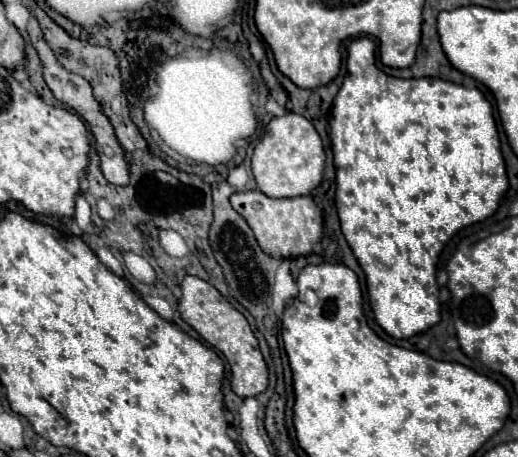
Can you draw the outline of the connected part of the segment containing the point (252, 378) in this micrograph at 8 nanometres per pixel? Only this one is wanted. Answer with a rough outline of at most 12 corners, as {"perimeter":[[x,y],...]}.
{"perimeter":[[181,282],[179,312],[231,366],[237,396],[269,370],[247,318],[209,282]]}

